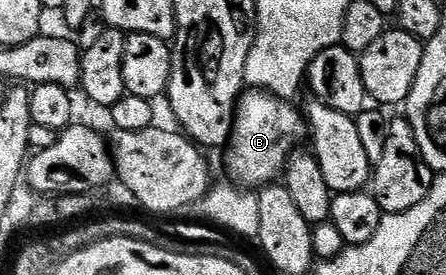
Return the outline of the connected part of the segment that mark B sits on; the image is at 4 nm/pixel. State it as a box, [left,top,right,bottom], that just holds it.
[224,89,309,189]

